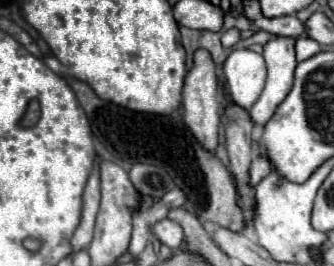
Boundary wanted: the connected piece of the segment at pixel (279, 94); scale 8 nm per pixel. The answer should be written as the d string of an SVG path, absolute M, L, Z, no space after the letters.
M275 37L263 45L263 59L267 65L267 81L261 97L251 107L251 117L255 123L265 125L275 113L275 107L287 97L293 87L293 71L297 65L295 59L295 39L293 37Z

